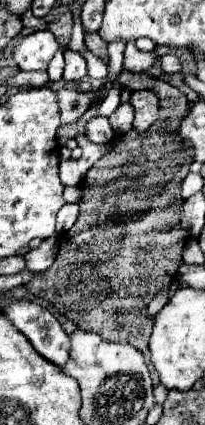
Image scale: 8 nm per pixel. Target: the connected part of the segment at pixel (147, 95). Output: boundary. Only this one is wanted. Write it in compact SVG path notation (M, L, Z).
M136 90L132 92L130 104L134 106L134 130L148 130L158 116L158 96L152 90Z

